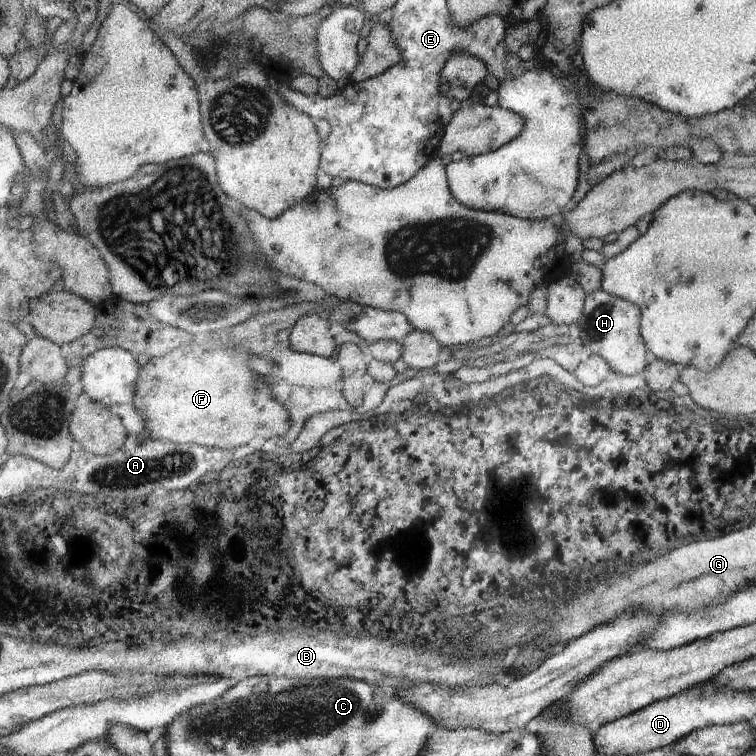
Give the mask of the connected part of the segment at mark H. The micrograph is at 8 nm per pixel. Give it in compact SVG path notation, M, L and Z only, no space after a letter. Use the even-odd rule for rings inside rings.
M600 288L586 294L576 328L583 346L591 352L591 355L603 359L613 374L633 376L643 371L650 358L643 339L639 336L639 324L639 308L635 304L611 296Z

